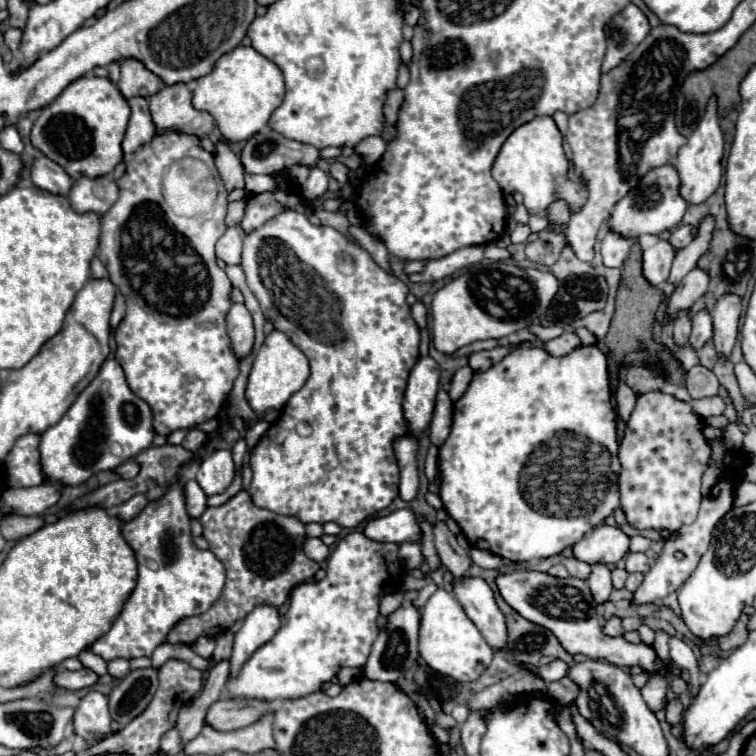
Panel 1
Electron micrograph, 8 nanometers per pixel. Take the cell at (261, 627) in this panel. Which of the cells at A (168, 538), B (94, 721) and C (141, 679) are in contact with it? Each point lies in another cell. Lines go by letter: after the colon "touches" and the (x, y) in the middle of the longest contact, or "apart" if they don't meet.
A: apart
B: apart
C: apart

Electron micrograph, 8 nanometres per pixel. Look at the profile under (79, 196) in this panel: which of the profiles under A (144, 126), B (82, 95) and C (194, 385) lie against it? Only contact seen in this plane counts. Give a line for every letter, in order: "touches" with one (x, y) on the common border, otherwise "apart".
A: apart
B: touches (91, 177)
C: touches (115, 200)

